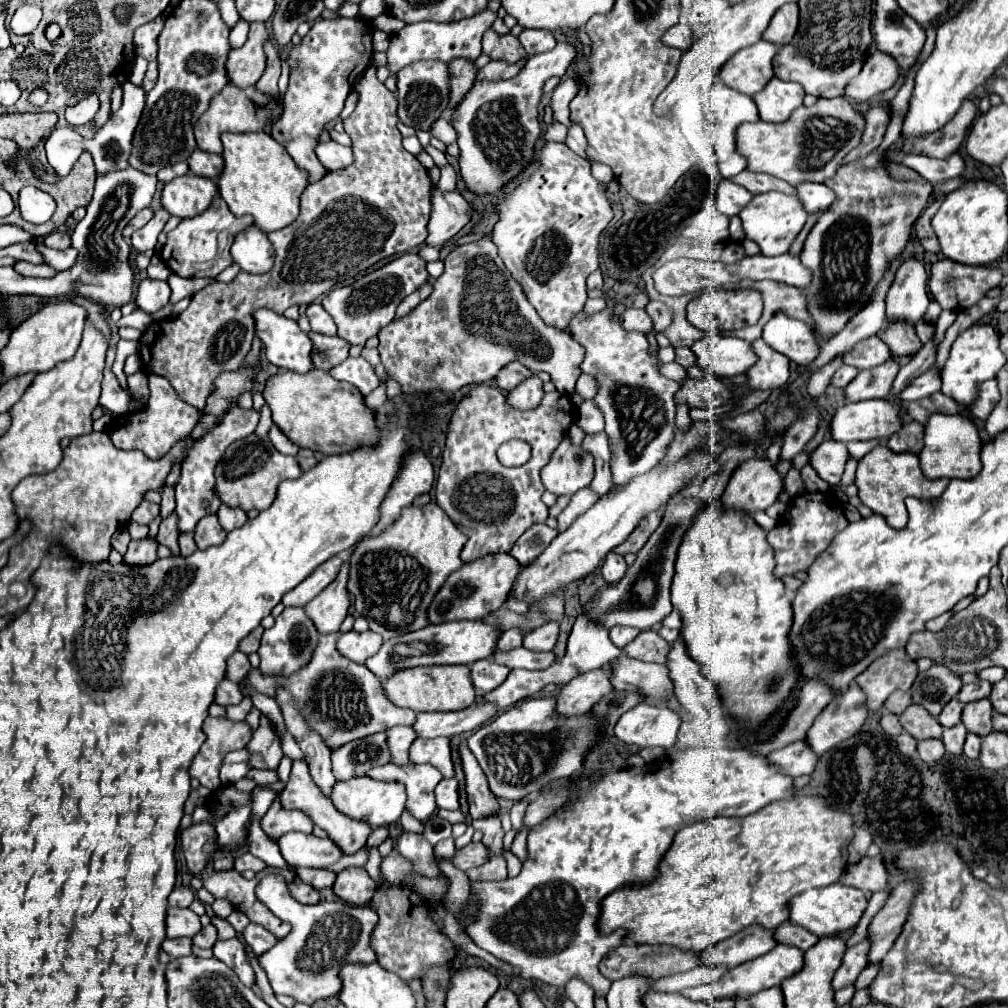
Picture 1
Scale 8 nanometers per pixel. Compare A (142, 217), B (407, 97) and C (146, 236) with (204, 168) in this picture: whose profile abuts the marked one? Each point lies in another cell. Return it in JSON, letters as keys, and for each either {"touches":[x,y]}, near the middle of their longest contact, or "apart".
{"A":"apart","B":"apart","C":"apart"}

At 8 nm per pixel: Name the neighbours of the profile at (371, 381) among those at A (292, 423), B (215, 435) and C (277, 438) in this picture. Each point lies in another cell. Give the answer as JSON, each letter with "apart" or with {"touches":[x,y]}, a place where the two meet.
{"A":{"touches":[348,382]},"B":"apart","C":"apart"}

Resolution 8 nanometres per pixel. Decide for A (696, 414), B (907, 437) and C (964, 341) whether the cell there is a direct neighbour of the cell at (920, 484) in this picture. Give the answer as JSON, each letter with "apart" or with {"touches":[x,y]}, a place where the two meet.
{"A":"apart","B":{"touches":[899,452]},"C":"apart"}

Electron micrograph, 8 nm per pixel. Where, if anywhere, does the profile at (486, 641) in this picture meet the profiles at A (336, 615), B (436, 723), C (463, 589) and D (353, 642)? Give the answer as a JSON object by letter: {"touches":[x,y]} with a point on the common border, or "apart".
{"A":"apart","B":"apart","C":{"touches":[455,620]},"D":{"touches":[374,653]}}

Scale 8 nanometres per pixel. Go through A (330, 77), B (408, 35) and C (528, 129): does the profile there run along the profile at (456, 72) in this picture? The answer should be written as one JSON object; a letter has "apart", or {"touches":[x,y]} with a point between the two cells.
{"A":"apart","B":{"touches":[460,58]},"C":{"touches":[463,97]}}

